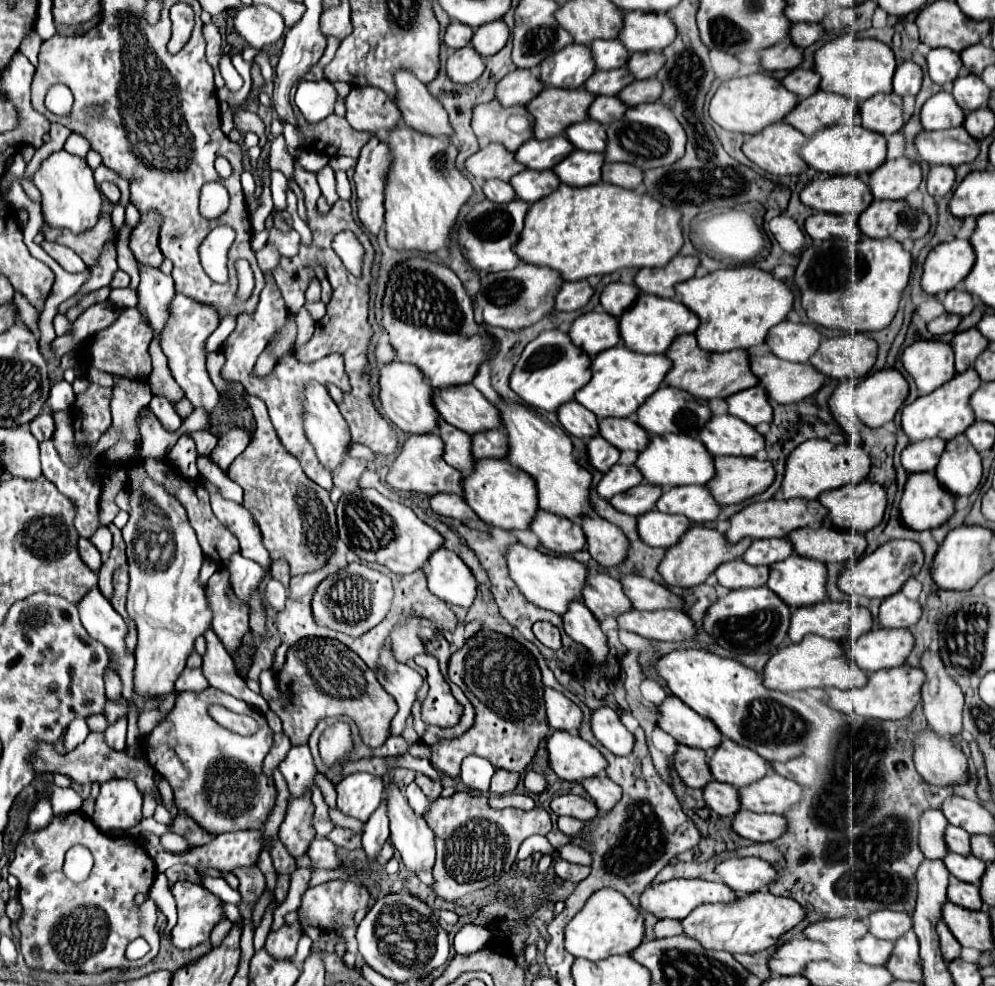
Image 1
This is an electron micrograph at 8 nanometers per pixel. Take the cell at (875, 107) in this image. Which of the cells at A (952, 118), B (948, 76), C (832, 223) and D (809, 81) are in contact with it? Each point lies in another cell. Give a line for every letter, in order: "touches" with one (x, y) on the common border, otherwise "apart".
A: apart
B: apart
C: apart
D: apart

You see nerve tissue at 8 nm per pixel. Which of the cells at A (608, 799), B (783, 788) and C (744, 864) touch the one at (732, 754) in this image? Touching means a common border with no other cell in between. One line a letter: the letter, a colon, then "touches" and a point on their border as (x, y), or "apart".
A: apart
B: touches (754, 781)
C: apart

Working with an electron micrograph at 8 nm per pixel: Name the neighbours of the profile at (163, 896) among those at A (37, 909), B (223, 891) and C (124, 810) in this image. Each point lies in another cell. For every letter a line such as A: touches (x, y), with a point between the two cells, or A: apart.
A: touches (149, 892)
B: apart
C: apart

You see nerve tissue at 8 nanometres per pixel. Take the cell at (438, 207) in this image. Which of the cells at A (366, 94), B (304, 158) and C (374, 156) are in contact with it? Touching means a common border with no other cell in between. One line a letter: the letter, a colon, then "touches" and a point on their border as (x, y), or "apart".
A: touches (394, 126)
B: apart
C: touches (385, 178)

